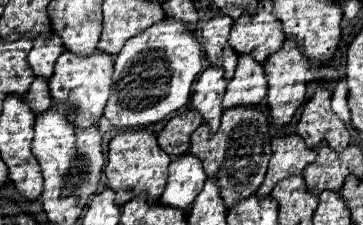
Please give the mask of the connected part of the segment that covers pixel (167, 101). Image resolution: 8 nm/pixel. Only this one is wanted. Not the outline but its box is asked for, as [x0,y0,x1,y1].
[105,16,203,128]

